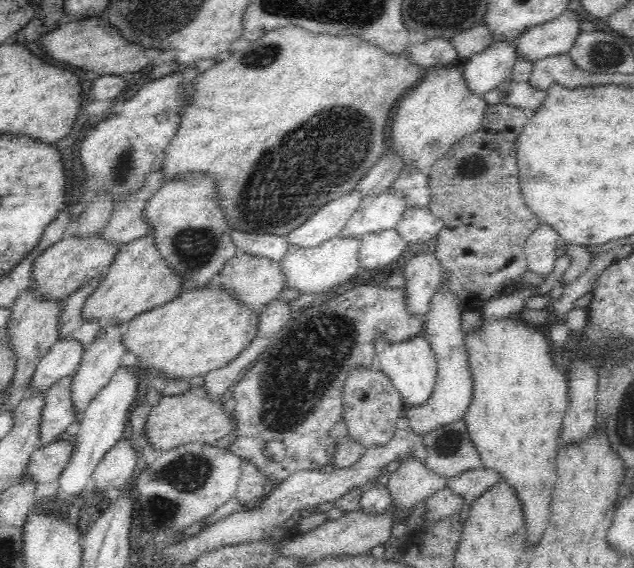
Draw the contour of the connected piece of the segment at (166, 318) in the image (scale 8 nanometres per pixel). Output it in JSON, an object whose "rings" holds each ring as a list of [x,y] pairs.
{"rings":[[[205,286],[184,290],[173,301],[136,315],[122,337],[129,351],[127,361],[136,365],[148,362],[156,368],[151,374],[191,379],[195,375],[204,377],[236,359],[256,338],[259,313],[223,287]]]}

